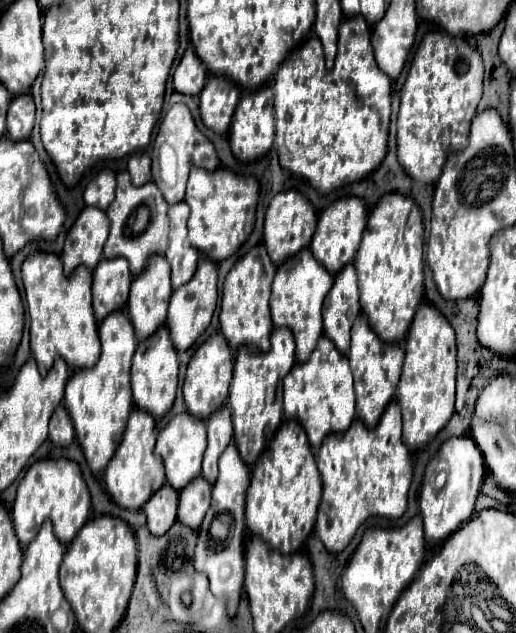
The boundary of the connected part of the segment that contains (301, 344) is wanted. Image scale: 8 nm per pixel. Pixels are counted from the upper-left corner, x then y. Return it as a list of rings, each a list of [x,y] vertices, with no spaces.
[[[302,249],[294,259],[284,261],[284,265],[280,265],[276,271],[276,277],[272,283],[272,299],[270,299],[272,323],[276,327],[292,329],[296,339],[298,361],[306,361],[312,349],[316,347],[318,339],[322,337],[322,303],[332,283],[334,283],[334,277],[324,267],[320,267],[320,263],[316,263],[316,259],[308,249]]]

